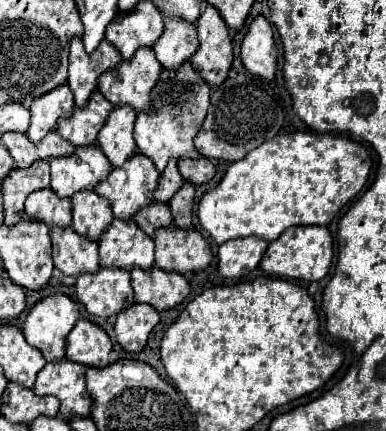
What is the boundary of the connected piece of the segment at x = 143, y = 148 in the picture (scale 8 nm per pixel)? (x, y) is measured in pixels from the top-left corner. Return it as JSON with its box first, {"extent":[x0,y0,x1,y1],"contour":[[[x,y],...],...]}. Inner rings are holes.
{"extent":[135,62,211,172],"contour":[[[185,62],[177,72],[169,72],[169,70],[161,72],[161,78],[151,94],[155,112],[137,114],[137,122],[135,122],[135,142],[139,148],[137,152],[151,158],[159,172],[165,170],[171,158],[195,160],[199,156],[193,146],[193,138],[203,126],[203,120],[209,108],[209,94],[211,94],[211,88],[207,86],[207,82],[203,82],[203,78],[199,78],[199,74],[191,68],[189,62]],[[173,106],[181,106],[181,112],[177,116],[173,116],[171,112]]]}

